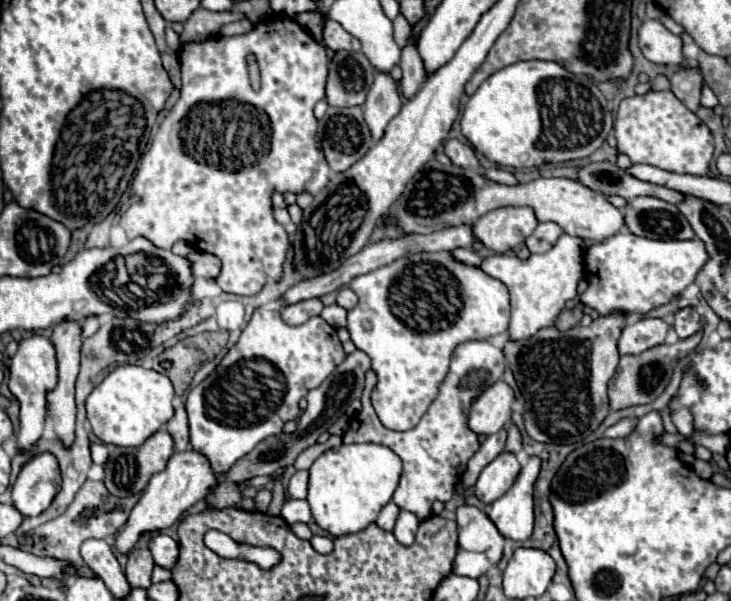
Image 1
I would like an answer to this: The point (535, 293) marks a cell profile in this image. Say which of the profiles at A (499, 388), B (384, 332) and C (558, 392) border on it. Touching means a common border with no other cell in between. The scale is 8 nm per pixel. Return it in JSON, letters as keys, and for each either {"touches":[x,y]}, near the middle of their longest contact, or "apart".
{"A":"apart","B":{"touches":[508,294]},"C":{"touches":[529,337]}}

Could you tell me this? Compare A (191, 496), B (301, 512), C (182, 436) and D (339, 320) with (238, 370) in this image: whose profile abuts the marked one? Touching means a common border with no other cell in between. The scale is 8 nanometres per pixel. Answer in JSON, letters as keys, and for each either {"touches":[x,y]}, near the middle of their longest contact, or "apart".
{"A":{"touches":[207,459]},"B":"apart","C":{"touches":[188,423]},"D":{"touches":[327,322]}}

